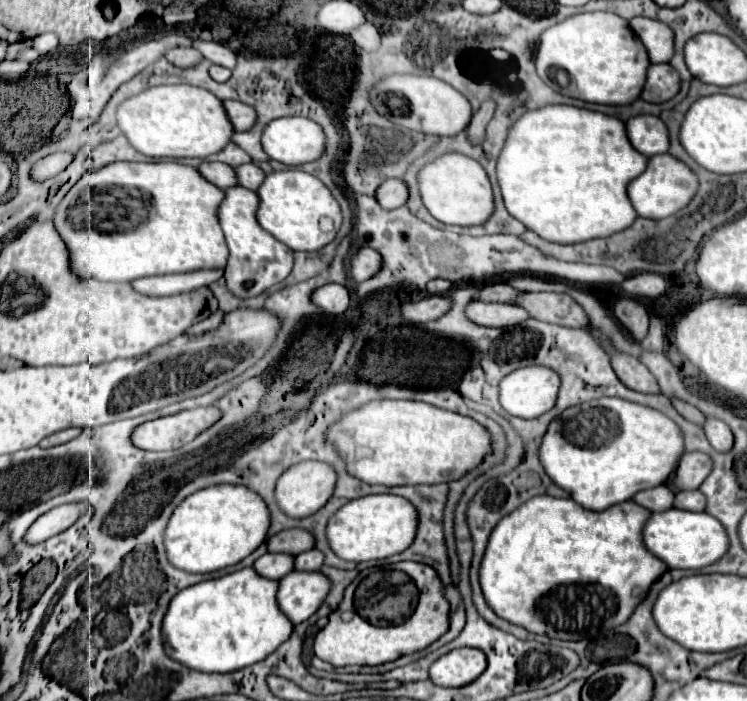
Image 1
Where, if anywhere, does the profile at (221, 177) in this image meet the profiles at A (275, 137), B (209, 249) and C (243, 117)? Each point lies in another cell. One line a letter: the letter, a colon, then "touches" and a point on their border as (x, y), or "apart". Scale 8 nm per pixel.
A: apart
B: touches (208, 179)
C: apart

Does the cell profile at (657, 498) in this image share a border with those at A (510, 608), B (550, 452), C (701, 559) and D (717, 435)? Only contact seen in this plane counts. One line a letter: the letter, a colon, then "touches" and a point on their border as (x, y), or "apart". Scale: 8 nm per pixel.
A: touches (642, 506)
B: touches (647, 488)
C: touches (663, 511)
D: apart

